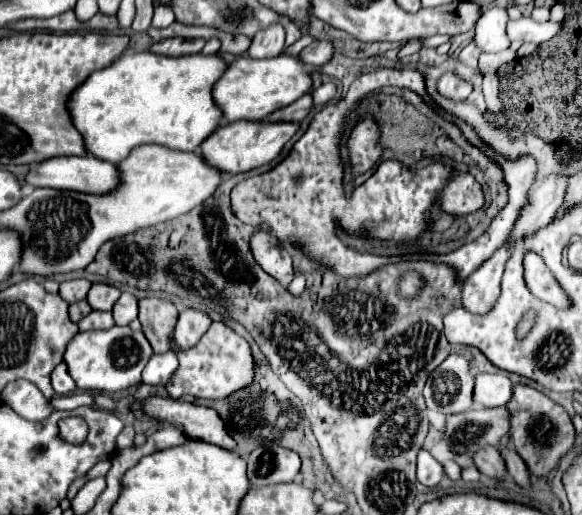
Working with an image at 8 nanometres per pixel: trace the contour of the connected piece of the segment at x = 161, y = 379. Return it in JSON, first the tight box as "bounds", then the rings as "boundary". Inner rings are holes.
{"bounds":[144,352,178,386],"boundary":[[[166,352],[166,354],[154,354],[152,360],[148,362],[148,368],[144,368],[144,384],[152,384],[152,386],[166,386],[170,382],[170,378],[176,374],[178,370],[178,358],[174,352]]]}

